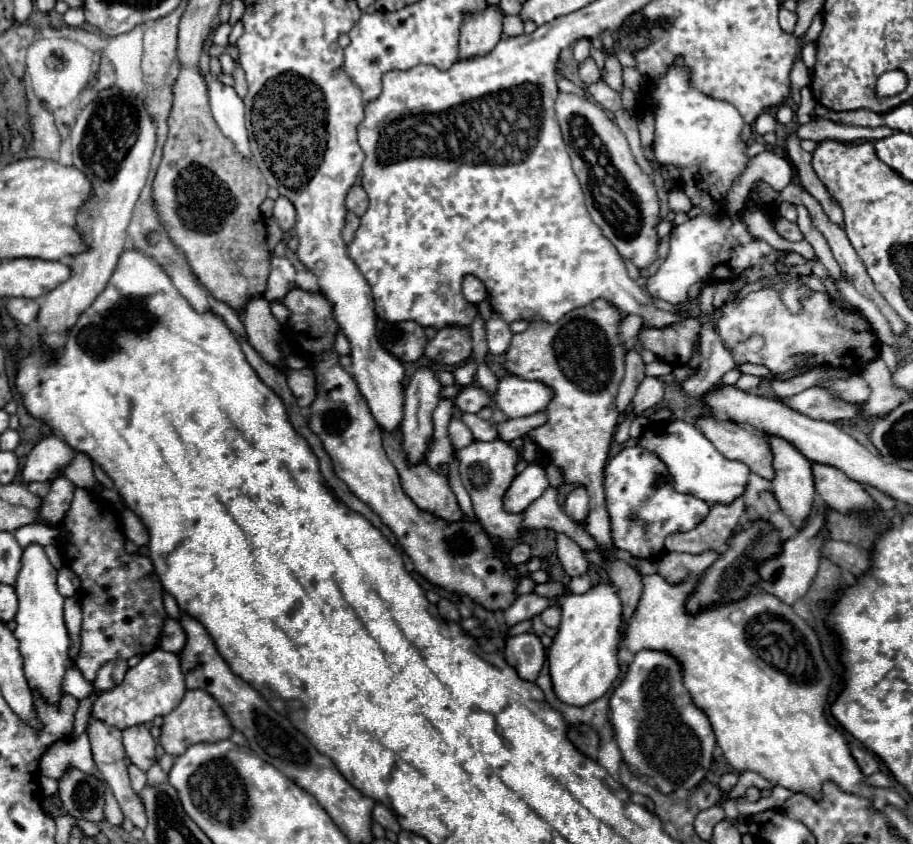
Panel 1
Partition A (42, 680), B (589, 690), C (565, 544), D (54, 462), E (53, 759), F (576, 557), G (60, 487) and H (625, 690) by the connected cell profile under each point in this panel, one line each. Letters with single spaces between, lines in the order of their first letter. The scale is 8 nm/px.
A
B
C F
D
E
G
H

